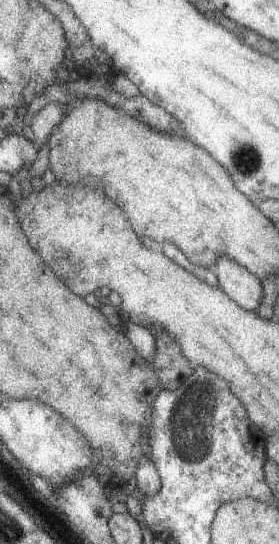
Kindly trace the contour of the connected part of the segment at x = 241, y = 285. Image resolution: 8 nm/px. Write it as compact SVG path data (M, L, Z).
M220 256L212 271L220 289L241 308L255 311L262 297L262 282L229 257Z

